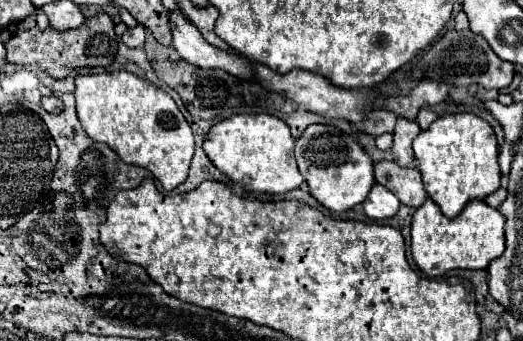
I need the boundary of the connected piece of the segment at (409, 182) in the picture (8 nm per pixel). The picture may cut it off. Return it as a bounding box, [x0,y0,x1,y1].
[375,161,427,207]

